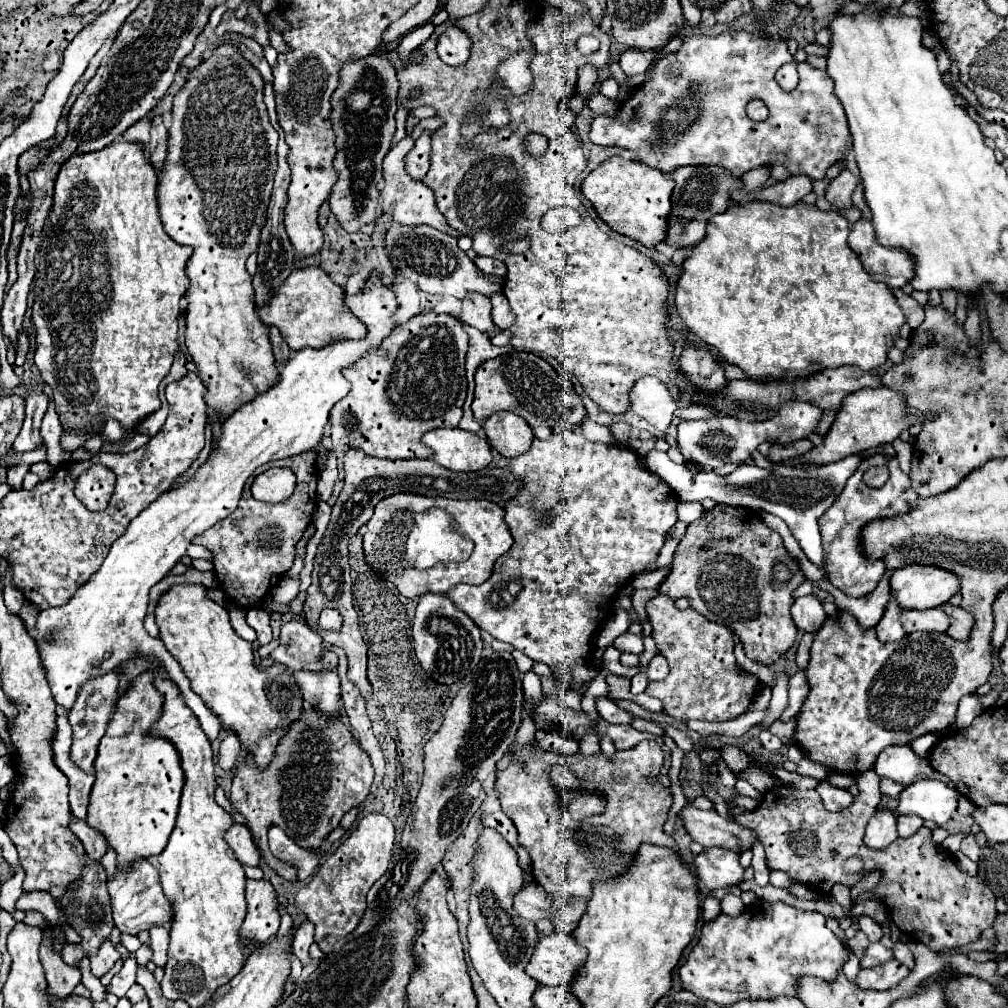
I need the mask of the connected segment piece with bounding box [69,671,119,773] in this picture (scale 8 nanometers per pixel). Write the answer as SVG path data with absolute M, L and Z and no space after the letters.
M107 673L103 677L97 677L87 681L81 687L81 695L77 695L77 701L73 703L73 709L69 709L69 723L73 727L73 747L71 747L71 759L77 767L81 767L87 773L93 773L93 761L97 757L97 745L105 733L105 727L111 719L115 701L119 693L119 677L117 673Z

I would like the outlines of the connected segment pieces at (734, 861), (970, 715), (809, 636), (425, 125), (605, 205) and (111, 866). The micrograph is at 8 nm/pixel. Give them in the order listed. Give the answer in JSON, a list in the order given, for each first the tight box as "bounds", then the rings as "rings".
[{"bounds":[695,847,745,889],"rings":[[[711,847],[695,857],[697,875],[705,889],[725,889],[743,881],[745,869],[739,863],[739,855],[721,847]]]},{"bounds":[953,695,983,729],"rings":[[[967,695],[959,701],[959,707],[957,707],[957,717],[955,717],[955,723],[953,727],[955,729],[963,729],[963,727],[969,727],[971,721],[975,717],[979,717],[983,713],[983,707],[979,705],[979,697],[977,695]]]},{"bounds":[797,633,813,671],"rings":[[[805,633],[799,641],[799,647],[797,647],[797,667],[801,671],[807,669],[807,663],[809,663],[809,649],[811,649],[811,643],[813,643],[813,633]]]},{"bounds":[413,117,443,139],"rings":[[[431,117],[431,119],[423,119],[417,127],[415,127],[415,131],[413,131],[413,139],[417,139],[417,135],[421,133],[421,131],[425,131],[425,129],[429,129],[429,131],[437,131],[439,127],[443,125],[443,121],[441,121],[441,117]]]},{"bounds":[581,157,673,249],"rings":[[[609,157],[587,175],[581,191],[593,203],[597,215],[613,231],[627,235],[649,249],[655,249],[667,237],[667,217],[671,213],[673,187],[673,179],[659,169],[653,169],[639,161]]]},{"bounds":[101,847,117,879],"rings":[[[109,847],[109,851],[105,853],[105,857],[101,859],[101,867],[105,869],[105,873],[107,873],[107,879],[109,877],[113,877],[113,873],[115,873],[115,867],[117,867],[117,861],[115,861],[115,853],[113,853],[113,849]]]}]

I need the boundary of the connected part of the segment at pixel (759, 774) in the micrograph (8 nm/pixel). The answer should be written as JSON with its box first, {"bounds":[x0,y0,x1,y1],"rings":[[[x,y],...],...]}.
{"bounds":[735,763,775,794],"rings":[[[754,763],[744,773],[735,776],[748,780],[749,783],[762,794],[770,791],[775,786],[772,776],[762,771],[758,766],[754,766]]]}

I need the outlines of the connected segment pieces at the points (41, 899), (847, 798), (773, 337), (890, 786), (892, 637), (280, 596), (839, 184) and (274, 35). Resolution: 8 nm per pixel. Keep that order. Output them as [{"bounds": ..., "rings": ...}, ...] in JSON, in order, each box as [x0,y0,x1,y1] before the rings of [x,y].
[{"bounds":[17,893,59,923],"rings":[[[23,893],[17,901],[17,909],[21,909],[21,911],[29,911],[29,909],[39,911],[51,923],[57,923],[57,919],[59,919],[57,905],[55,905],[55,901],[51,899],[49,893]]]},{"bounds":[815,781,853,811],"rings":[[[821,781],[815,791],[821,795],[823,799],[823,805],[827,811],[841,811],[845,807],[851,805],[853,797],[847,789],[839,789],[839,787],[833,787],[829,781]]]},{"bounds":[675,201,905,383],"rings":[[[753,201],[747,205],[737,205],[731,203],[725,213],[713,215],[713,219],[707,223],[707,235],[705,239],[691,249],[689,257],[683,263],[683,275],[677,283],[677,293],[675,293],[675,307],[685,321],[685,325],[703,339],[703,343],[715,347],[721,357],[739,367],[747,379],[753,381],[767,381],[773,379],[777,383],[781,381],[797,381],[797,379],[809,379],[811,375],[827,369],[827,367],[843,367],[843,365],[855,365],[863,371],[873,371],[881,367],[887,361],[887,351],[889,347],[895,345],[895,337],[899,335],[901,325],[905,323],[903,311],[893,297],[891,289],[885,287],[883,283],[873,283],[869,273],[863,269],[859,257],[849,249],[847,245],[847,235],[849,235],[849,223],[841,213],[829,211],[823,213],[817,207],[797,203],[793,207],[779,207],[773,203],[765,201]]]},{"bounds":[881,779,905,797],"rings":[[[881,779],[881,791],[889,797],[897,797],[905,787],[903,785],[897,785],[897,781],[889,781],[889,779]]]},{"bounds":[875,599,905,643],"rings":[[[891,599],[889,605],[887,605],[887,609],[885,609],[883,619],[881,619],[881,621],[877,623],[877,627],[875,627],[875,633],[877,633],[877,637],[879,637],[883,643],[899,641],[899,639],[905,635],[901,623],[899,623],[899,613],[901,613],[901,607]]]},{"bounds":[271,577,299,601],"rings":[[[283,577],[279,581],[277,587],[273,587],[271,595],[273,595],[273,601],[293,601],[299,593],[299,579],[291,579],[291,577]]]},{"bounds":[825,169,857,209],"rings":[[[843,169],[825,189],[825,199],[839,207],[839,209],[845,209],[845,207],[851,207],[851,193],[857,185],[857,177],[849,171],[849,169]]]},{"bounds":[269,25,289,53],"rings":[[[269,25],[269,39],[271,45],[278,53],[287,53],[289,51],[289,47],[285,43],[282,34],[275,31],[271,25]]]}]

